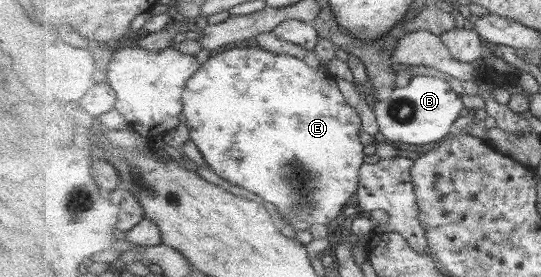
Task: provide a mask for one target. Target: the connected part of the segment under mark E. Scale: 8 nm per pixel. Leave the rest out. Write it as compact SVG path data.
M238 45L223 49L213 57L209 56L201 68L188 80L184 92L185 124L189 129L192 142L199 148L207 162L206 165L222 179L273 204L284 216L284 222L280 225L288 223L295 232L298 230L308 231L313 224L328 225L336 222L345 207L353 203L356 192L359 191L361 167L367 158L365 146L361 144L361 138L359 138L359 130L363 128L363 121L360 112L347 102L336 79L327 68L316 69L295 55L273 54L272 51L264 50L259 46L247 48L244 45Z

